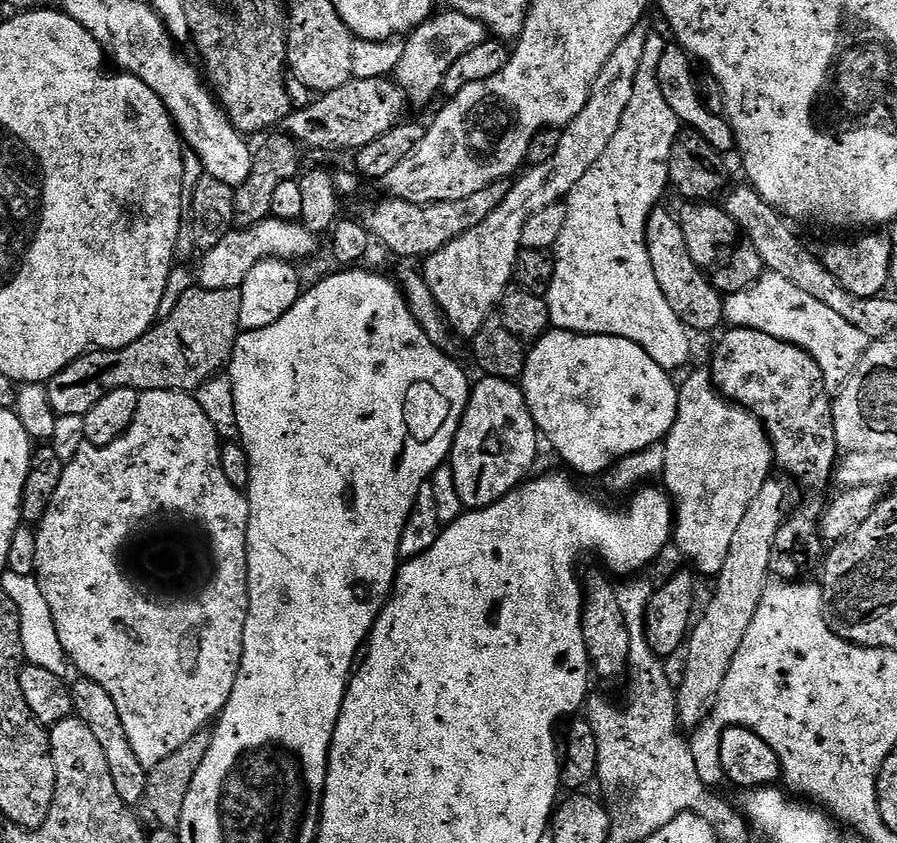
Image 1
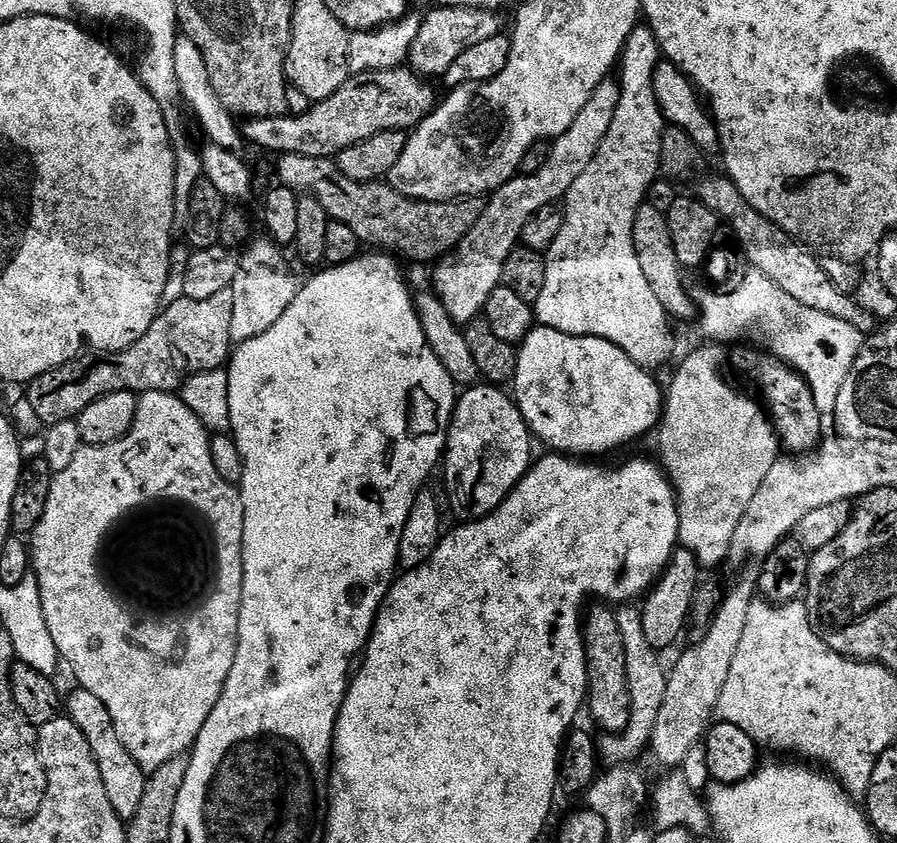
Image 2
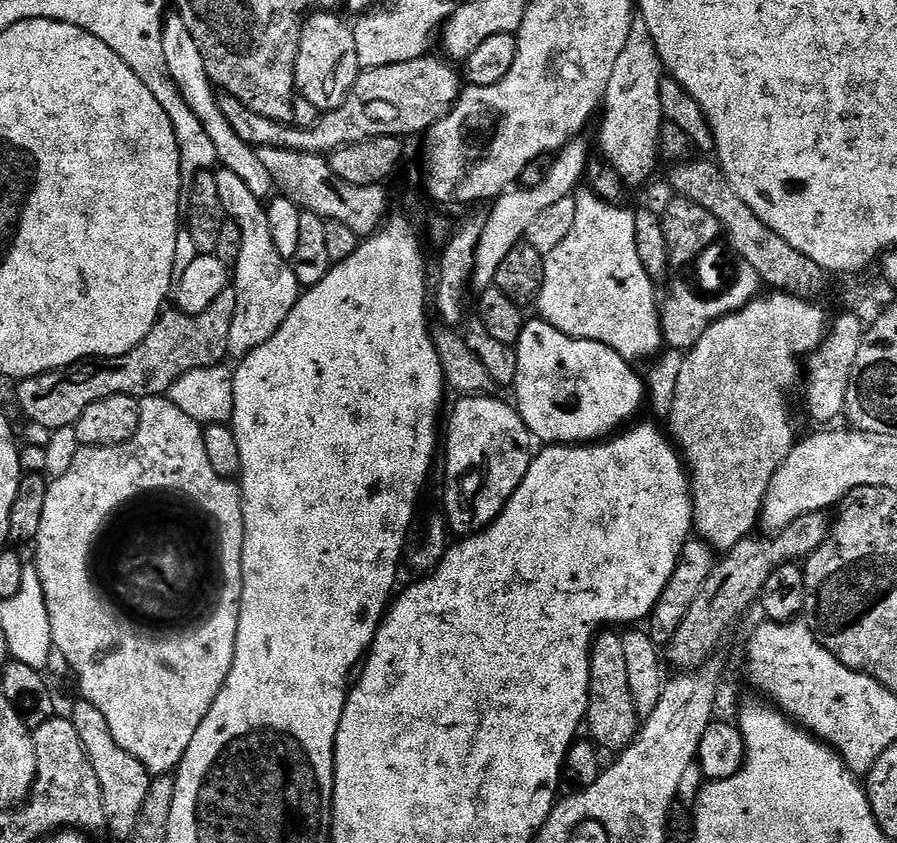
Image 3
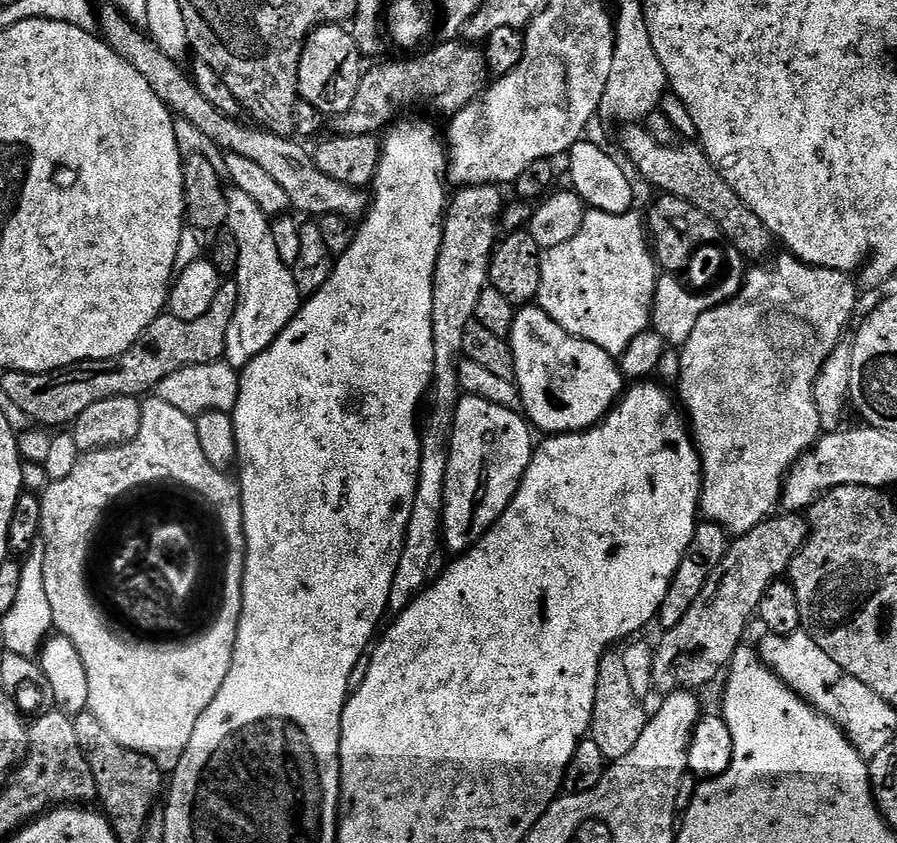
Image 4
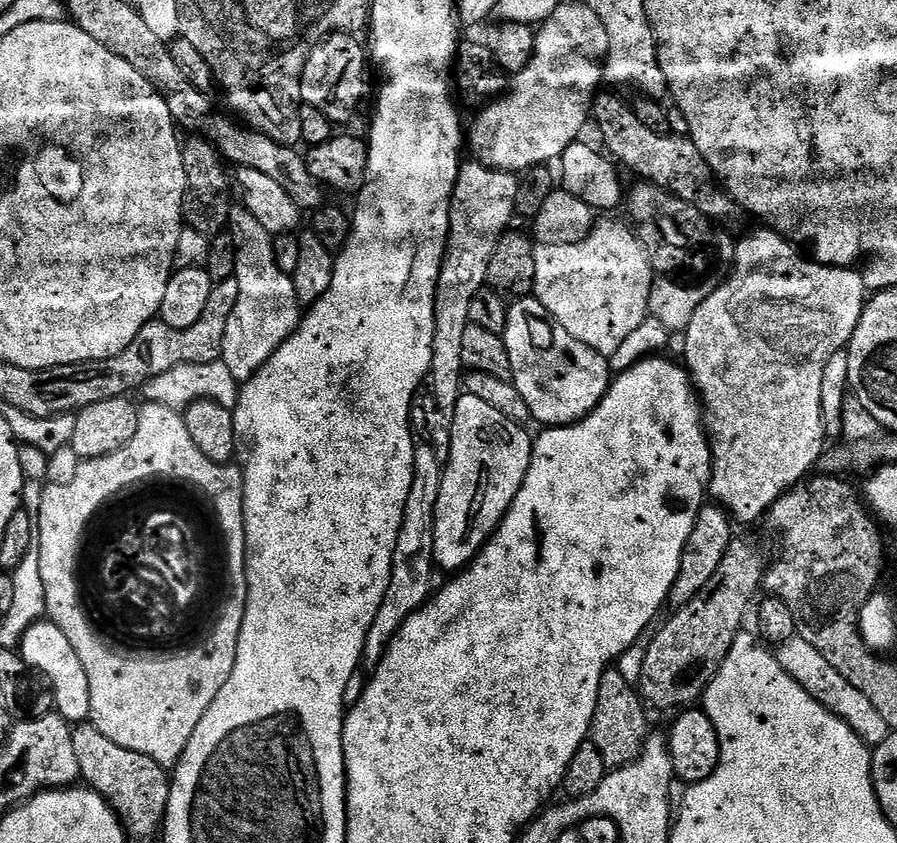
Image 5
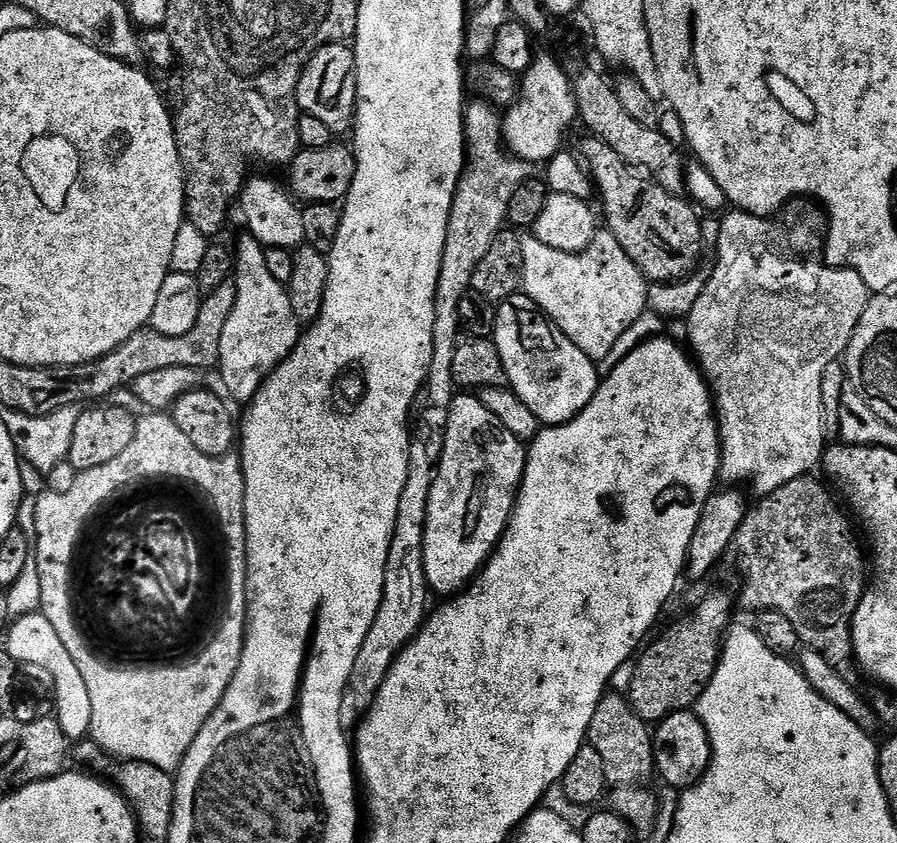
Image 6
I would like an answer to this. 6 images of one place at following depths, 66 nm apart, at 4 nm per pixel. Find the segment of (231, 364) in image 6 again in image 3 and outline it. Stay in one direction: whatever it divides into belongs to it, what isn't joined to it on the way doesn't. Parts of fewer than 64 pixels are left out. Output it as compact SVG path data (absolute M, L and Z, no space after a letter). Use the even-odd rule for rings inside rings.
M226 168L216 172L218 182L218 198L222 198L224 215L238 224L242 232L242 250L234 263L234 287L237 292L237 309L234 322L230 326L228 351L236 358L243 358L262 342L274 338L276 331L286 322L290 310L300 300L302 289L294 274L291 263L280 253L276 240L272 237L272 224L268 221L265 201L254 198L254 194L234 174Z

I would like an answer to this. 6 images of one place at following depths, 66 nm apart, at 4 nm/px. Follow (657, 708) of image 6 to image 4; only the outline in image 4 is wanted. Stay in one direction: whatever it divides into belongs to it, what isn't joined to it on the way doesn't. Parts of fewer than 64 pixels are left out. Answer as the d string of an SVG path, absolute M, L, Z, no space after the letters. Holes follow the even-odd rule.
M780 515L762 521L729 543L722 562L702 586L702 594L694 598L694 606L686 610L678 626L663 633L660 645L656 644L653 651L653 685L657 693L701 690L727 669L736 649L741 647L748 619L757 615L762 594L787 573L792 559L808 541L809 529L801 515Z

